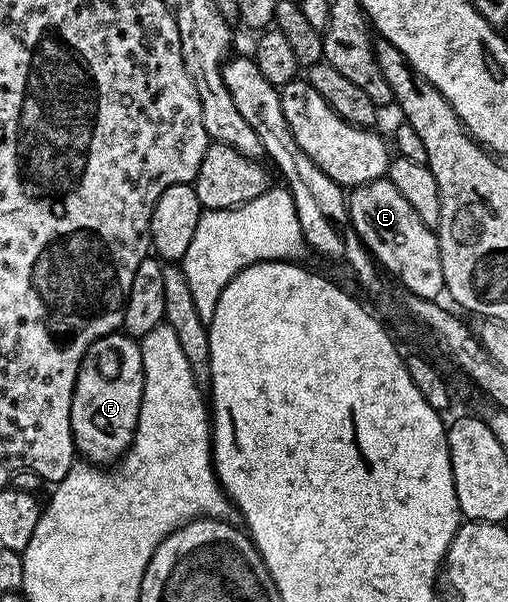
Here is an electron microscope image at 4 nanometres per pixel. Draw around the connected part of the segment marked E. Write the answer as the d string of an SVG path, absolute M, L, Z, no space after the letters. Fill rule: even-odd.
M382 177L369 183L360 183L348 192L347 198L355 233L374 260L386 272L389 270L406 287L404 290L408 294L440 300L445 291L445 282L436 230L428 227L419 213L411 209L403 193L391 185L389 178Z

